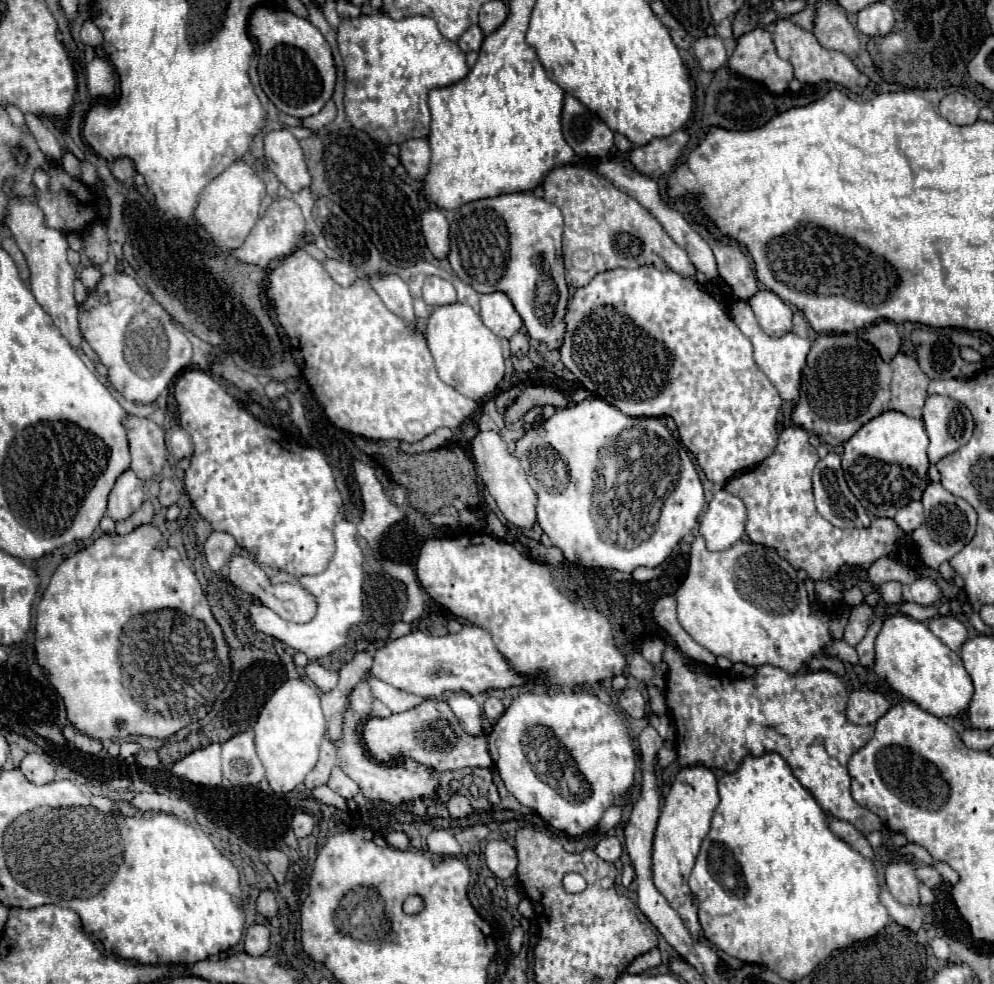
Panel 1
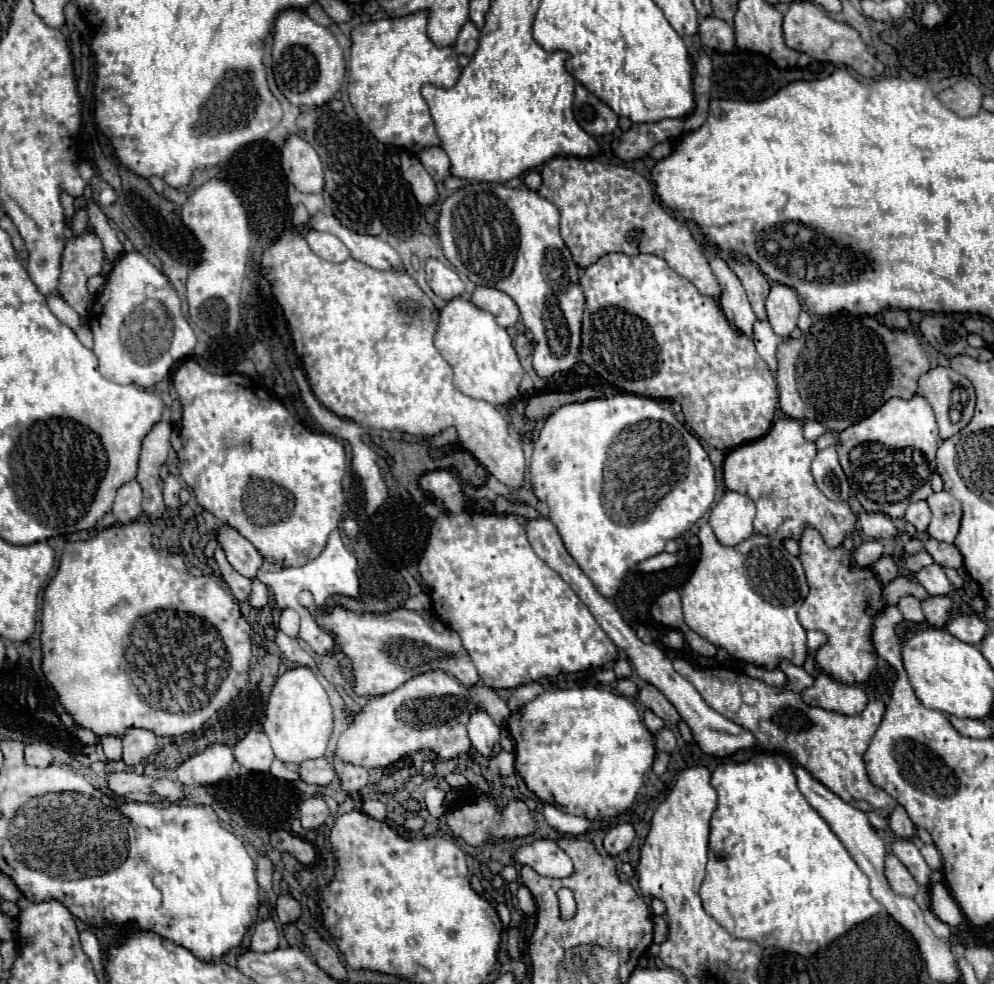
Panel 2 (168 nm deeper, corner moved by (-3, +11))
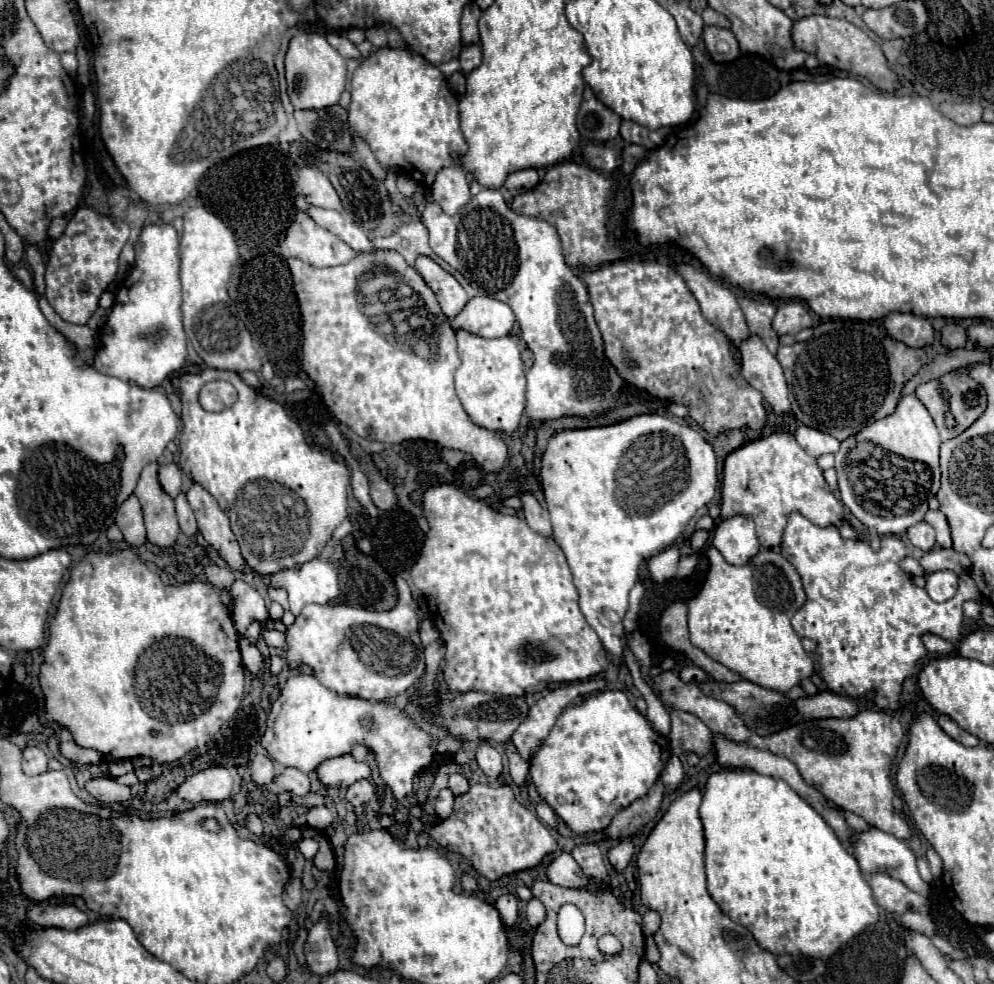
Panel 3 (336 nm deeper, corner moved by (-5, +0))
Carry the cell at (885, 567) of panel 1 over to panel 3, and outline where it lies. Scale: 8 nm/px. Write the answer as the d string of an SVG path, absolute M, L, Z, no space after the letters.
M929 550L921 556L919 564L923 566L925 574L933 574L937 570L953 570L957 574L967 572L971 562L967 556L955 552L955 550Z

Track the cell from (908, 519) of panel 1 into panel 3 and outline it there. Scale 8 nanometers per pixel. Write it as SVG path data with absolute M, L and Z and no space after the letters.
M921 522L921 524L913 524L913 528L907 530L907 538L913 546L921 548L923 552L929 552L935 546L935 530L933 526Z

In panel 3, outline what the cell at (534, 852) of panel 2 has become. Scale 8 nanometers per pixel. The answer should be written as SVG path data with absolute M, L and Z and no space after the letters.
M561 852L547 864L545 876L551 884L565 886L565 888L589 888L589 886L597 888L597 886L601 886L599 882L591 882L589 878L585 878L579 864L567 852Z

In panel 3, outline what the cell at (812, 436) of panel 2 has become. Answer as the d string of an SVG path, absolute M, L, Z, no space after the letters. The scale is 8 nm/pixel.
M799 426L795 430L795 440L799 442L799 446L813 458L819 458L821 454L835 454L839 450L839 440L835 440L833 436L829 434L823 434L815 428L809 428L809 426Z

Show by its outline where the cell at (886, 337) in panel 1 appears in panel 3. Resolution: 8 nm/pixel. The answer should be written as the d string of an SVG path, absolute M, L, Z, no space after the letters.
M893 312L883 320L883 324L891 338L901 340L913 348L923 348L925 344L931 344L935 338L935 332L929 320L913 316L913 314Z

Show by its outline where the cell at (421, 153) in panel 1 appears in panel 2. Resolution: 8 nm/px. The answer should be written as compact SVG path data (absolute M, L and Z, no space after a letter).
M431 147L431 149L423 149L419 153L419 159L423 163L423 167L429 171L429 175L435 179L435 183L443 183L445 179L451 177L451 161L447 157L447 153L441 147Z

